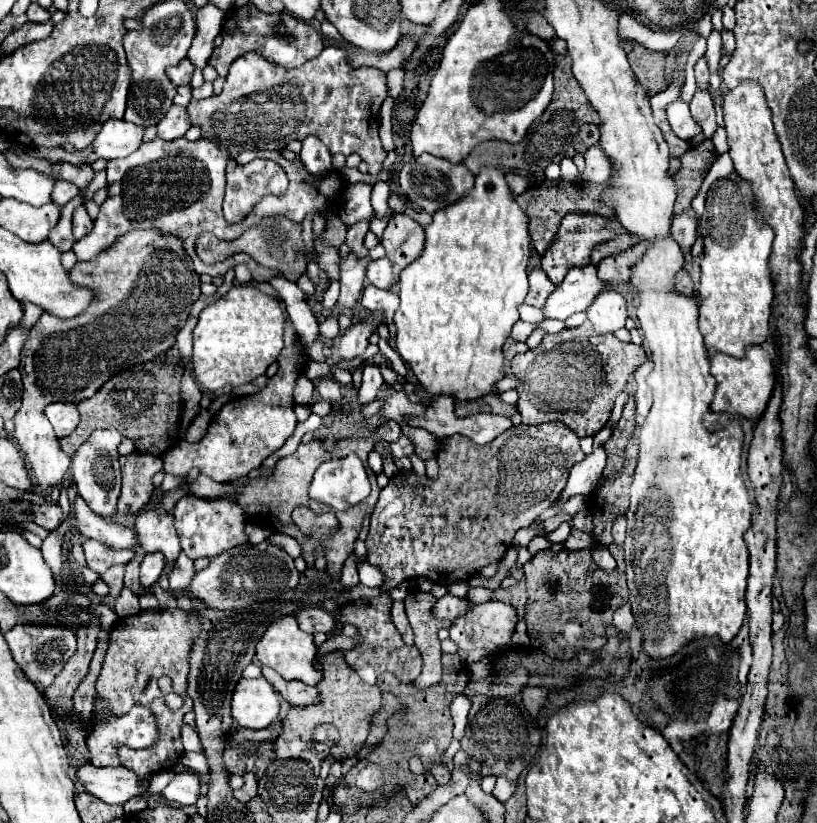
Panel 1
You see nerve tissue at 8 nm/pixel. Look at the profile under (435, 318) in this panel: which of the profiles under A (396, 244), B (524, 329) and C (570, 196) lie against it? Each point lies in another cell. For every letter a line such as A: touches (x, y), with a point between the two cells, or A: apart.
A: touches (413, 260)
B: touches (512, 327)
C: touches (527, 224)

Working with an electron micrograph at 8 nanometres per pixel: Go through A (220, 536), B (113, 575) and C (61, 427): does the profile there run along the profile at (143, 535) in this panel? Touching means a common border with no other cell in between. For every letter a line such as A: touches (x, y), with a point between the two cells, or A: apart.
A: touches (176, 530)
B: apart
C: apart

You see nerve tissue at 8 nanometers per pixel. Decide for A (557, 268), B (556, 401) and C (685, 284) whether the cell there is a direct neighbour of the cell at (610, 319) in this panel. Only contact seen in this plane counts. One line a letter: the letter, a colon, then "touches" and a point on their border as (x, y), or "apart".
A: apart
B: touches (598, 331)
C: apart

